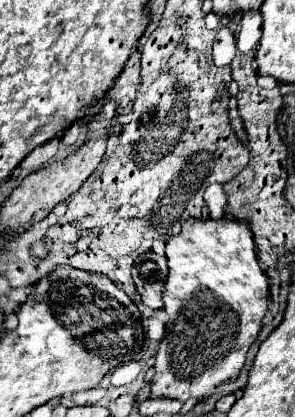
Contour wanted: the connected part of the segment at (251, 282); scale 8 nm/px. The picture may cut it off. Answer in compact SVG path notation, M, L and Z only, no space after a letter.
M232 217L216 219L188 219L182 231L166 241L168 279L164 283L164 311L170 315L172 327L162 339L156 353L156 373L152 377L152 399L170 397L188 401L192 397L206 399L216 393L220 383L236 379L246 351L260 333L262 317L268 301L268 277L258 265L252 241L252 229L244 221L232 221Z

